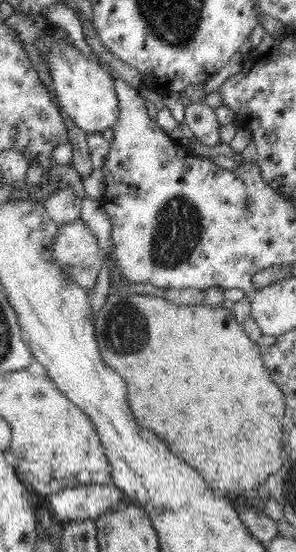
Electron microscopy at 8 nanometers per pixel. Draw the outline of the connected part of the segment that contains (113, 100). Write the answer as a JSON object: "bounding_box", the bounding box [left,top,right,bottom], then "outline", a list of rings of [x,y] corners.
{"bounding_box":[45,27,119,134],"outline":[[[49,27],[45,30],[52,38],[46,66],[55,88],[56,104],[85,133],[102,134],[107,128],[112,128],[119,116],[119,101],[115,92],[114,79],[107,71],[104,72],[101,69],[101,65],[81,53],[73,43],[59,36],[56,29],[57,27]]]}

